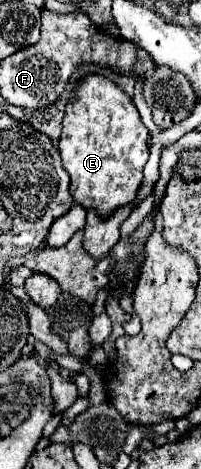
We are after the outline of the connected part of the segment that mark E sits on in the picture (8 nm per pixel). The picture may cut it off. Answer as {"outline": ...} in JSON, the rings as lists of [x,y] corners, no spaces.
{"outline":[[[90,74],[78,86],[76,96],[66,106],[60,136],[62,166],[70,176],[70,194],[76,204],[94,208],[108,218],[120,206],[130,204],[142,184],[142,168],[148,160],[148,128],[134,102],[110,80]]]}

